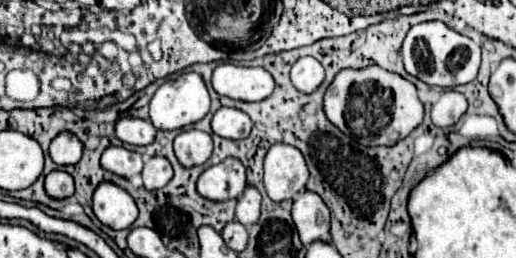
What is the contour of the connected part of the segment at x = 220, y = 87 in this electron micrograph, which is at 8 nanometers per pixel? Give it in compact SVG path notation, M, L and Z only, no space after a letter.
M219 64L213 70L213 88L221 96L229 96L235 100L257 102L267 98L273 92L273 76L257 66L235 66L235 64Z

